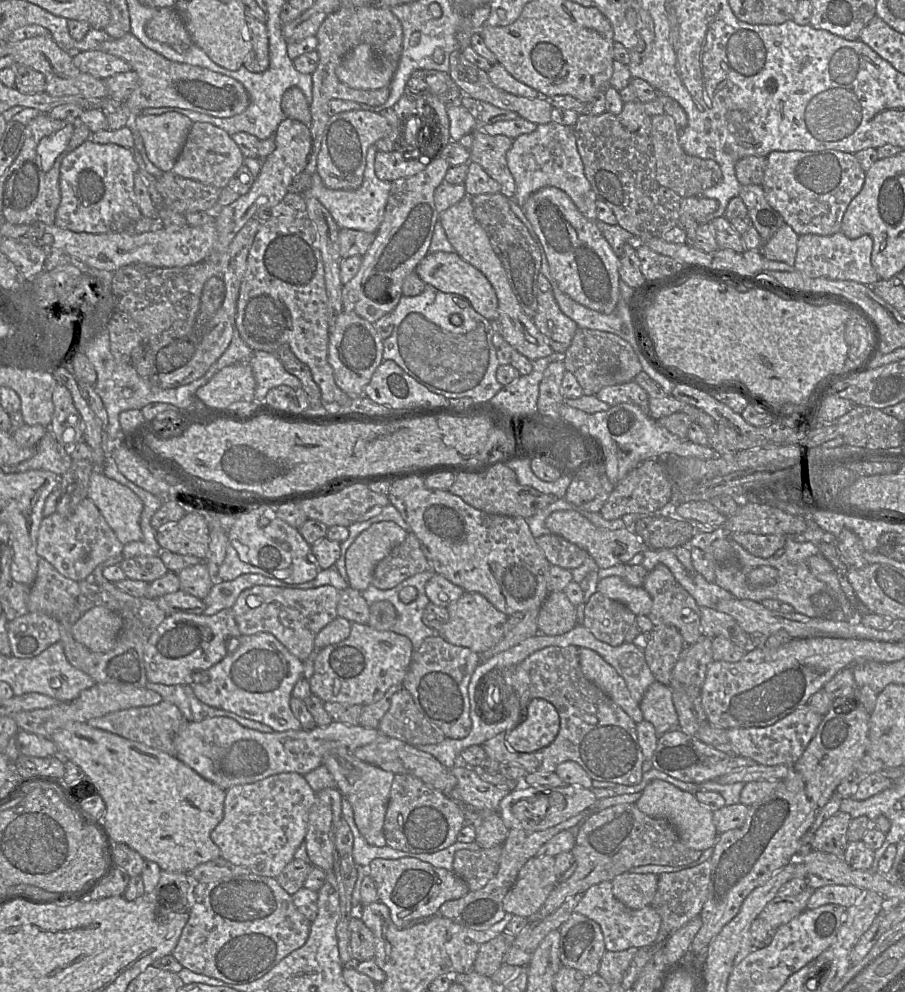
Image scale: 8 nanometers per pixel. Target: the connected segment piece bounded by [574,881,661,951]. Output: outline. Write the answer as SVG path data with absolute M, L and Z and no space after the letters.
M611 881L591 886L574 908L574 912L595 921L601 927L605 948L608 951L624 951L628 948L640 948L653 943L661 926L661 918L652 905L634 910L626 907L613 895Z

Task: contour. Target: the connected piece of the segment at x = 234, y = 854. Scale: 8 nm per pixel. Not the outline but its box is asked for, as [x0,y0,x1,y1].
[210,772,315,878]

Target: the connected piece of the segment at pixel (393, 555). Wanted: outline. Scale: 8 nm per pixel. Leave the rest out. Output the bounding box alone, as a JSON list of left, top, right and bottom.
[371,532,431,590]

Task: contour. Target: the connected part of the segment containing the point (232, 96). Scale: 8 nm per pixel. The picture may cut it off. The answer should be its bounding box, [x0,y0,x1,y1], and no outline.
[100,32,250,130]

